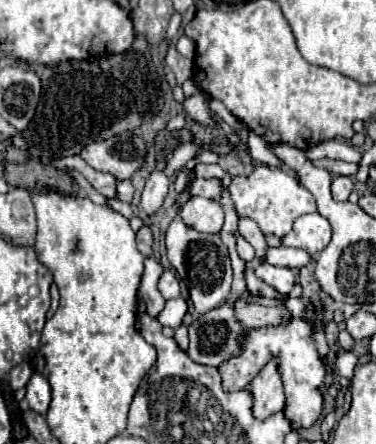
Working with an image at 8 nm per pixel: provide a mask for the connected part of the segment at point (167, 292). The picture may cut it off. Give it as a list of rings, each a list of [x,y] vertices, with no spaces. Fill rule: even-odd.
[[[164,270],[164,274],[160,276],[160,282],[158,282],[158,290],[162,292],[162,296],[164,296],[166,300],[170,300],[170,298],[178,298],[178,296],[180,296],[178,278],[174,276],[172,270]]]

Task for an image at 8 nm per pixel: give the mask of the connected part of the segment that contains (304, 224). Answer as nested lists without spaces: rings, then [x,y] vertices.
[[[318,212],[304,214],[294,222],[294,230],[282,238],[282,246],[300,248],[308,254],[318,254],[330,242],[330,222]]]

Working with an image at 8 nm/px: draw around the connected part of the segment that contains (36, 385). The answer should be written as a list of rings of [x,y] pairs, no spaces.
[[[34,374],[26,386],[28,406],[40,414],[46,414],[50,406],[50,396],[52,396],[52,390],[50,390],[48,380],[42,374]]]

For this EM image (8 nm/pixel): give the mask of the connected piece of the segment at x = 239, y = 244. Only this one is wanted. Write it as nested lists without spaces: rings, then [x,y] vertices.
[[[236,232],[236,250],[238,250],[240,258],[242,258],[242,260],[246,260],[246,262],[254,258],[254,248],[252,248],[252,244],[250,244],[250,242],[246,242],[238,232]]]

